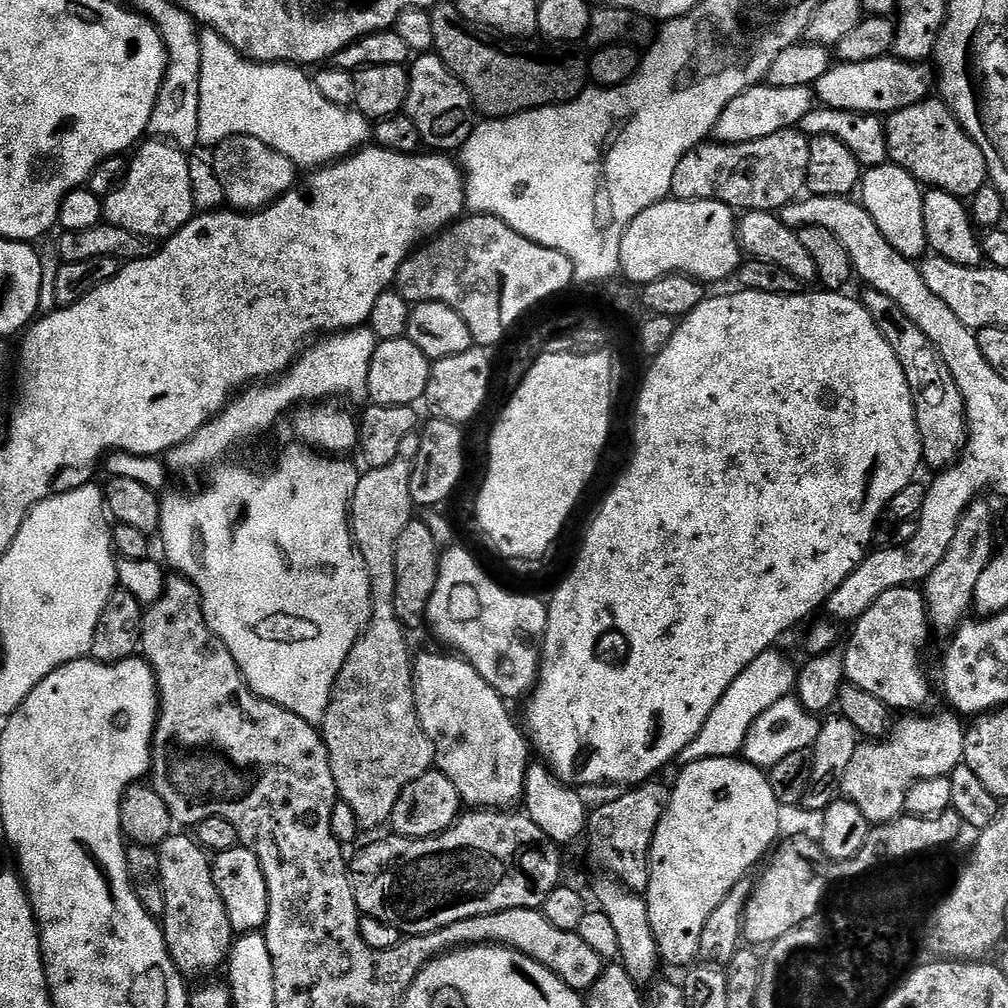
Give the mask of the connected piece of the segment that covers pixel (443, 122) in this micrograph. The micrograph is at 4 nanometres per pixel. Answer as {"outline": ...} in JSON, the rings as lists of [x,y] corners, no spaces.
{"outline":[[[420,54],[408,68],[403,111],[418,130],[421,141],[440,154],[452,154],[463,149],[478,123],[478,113],[468,91],[435,54]]]}

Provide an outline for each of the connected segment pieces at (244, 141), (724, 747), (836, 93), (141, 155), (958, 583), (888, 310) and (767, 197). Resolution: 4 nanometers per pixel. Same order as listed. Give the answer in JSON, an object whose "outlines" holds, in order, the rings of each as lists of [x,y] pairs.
{"outlines":[[[[232,136],[215,145],[211,153],[212,168],[222,182],[224,199],[236,210],[267,208],[279,196],[289,192],[298,180],[298,169],[282,154],[278,154],[266,142],[258,142],[253,136]]],[[[776,651],[763,652],[758,658],[754,658],[754,662],[750,662],[750,666],[746,666],[746,670],[742,670],[742,674],[738,674],[738,678],[734,678],[726,694],[722,694],[714,710],[710,710],[706,724],[702,726],[702,730],[698,730],[698,738],[694,738],[694,742],[690,742],[686,750],[682,750],[678,757],[681,765],[693,764],[706,758],[735,757],[747,742],[757,718],[766,714],[766,710],[774,706],[774,702],[793,695],[797,665],[792,665],[782,653]]],[[[889,54],[882,58],[874,58],[874,62],[839,62],[833,63],[822,78],[814,85],[814,96],[823,107],[834,110],[850,110],[858,114],[874,114],[881,118],[887,118],[898,110],[906,110],[906,106],[922,104],[929,99],[934,92],[934,72],[927,63],[911,64],[909,60],[897,60]]],[[[148,138],[128,160],[123,180],[110,195],[103,197],[103,219],[109,224],[130,230],[130,234],[163,242],[186,226],[197,215],[194,194],[190,190],[189,157],[171,142]]],[[[978,498],[961,514],[958,530],[954,530],[954,538],[950,538],[950,550],[946,550],[942,562],[934,566],[934,570],[922,585],[924,606],[928,610],[928,623],[933,633],[955,632],[973,611],[972,599],[978,578],[994,555],[992,539],[996,536],[996,520],[992,517],[992,508],[986,501],[987,499]]],[[[865,287],[863,291],[864,309],[870,314],[870,318],[874,318],[874,326],[878,326],[882,338],[890,342],[890,350],[894,350],[906,374],[918,422],[923,463],[927,467],[929,464],[932,470],[948,468],[960,457],[964,443],[968,441],[968,419],[964,413],[962,394],[930,338],[926,338],[926,334],[922,334],[922,330],[918,330],[918,326],[914,326],[914,322],[910,322],[910,318],[906,318],[906,314],[902,314],[902,310],[894,306],[894,302],[890,302],[890,298],[878,294],[873,288]]],[[[799,128],[778,130],[770,138],[741,144],[705,142],[689,150],[678,162],[671,195],[678,200],[722,202],[741,213],[779,213],[805,191],[809,166],[810,139]]]]}

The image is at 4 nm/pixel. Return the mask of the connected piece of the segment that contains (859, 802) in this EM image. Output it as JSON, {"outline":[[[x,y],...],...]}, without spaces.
{"outline":[[[951,711],[937,716],[908,714],[905,720],[891,725],[883,740],[857,743],[854,758],[840,779],[839,795],[850,801],[868,820],[869,825],[888,824],[904,812],[906,794],[915,784],[930,778],[949,777],[964,763],[965,725]]]}

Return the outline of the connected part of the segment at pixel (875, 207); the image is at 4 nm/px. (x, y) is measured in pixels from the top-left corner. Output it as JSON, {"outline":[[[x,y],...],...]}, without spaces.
{"outline":[[[886,163],[867,169],[861,177],[860,202],[878,224],[882,236],[894,250],[911,260],[921,259],[927,251],[925,223],[922,222],[923,189],[915,178],[900,167]]]}

